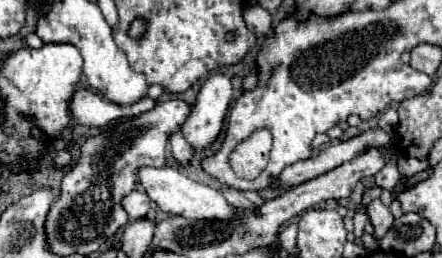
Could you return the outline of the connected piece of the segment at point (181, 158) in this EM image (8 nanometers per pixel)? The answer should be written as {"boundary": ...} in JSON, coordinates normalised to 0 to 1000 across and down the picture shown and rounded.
{"boundary":[[[394,512],[385,527],[385,566],[389,566],[389,605],[407,643],[425,643],[430,612],[425,612],[425,550],[412,535],[407,512]]]}

